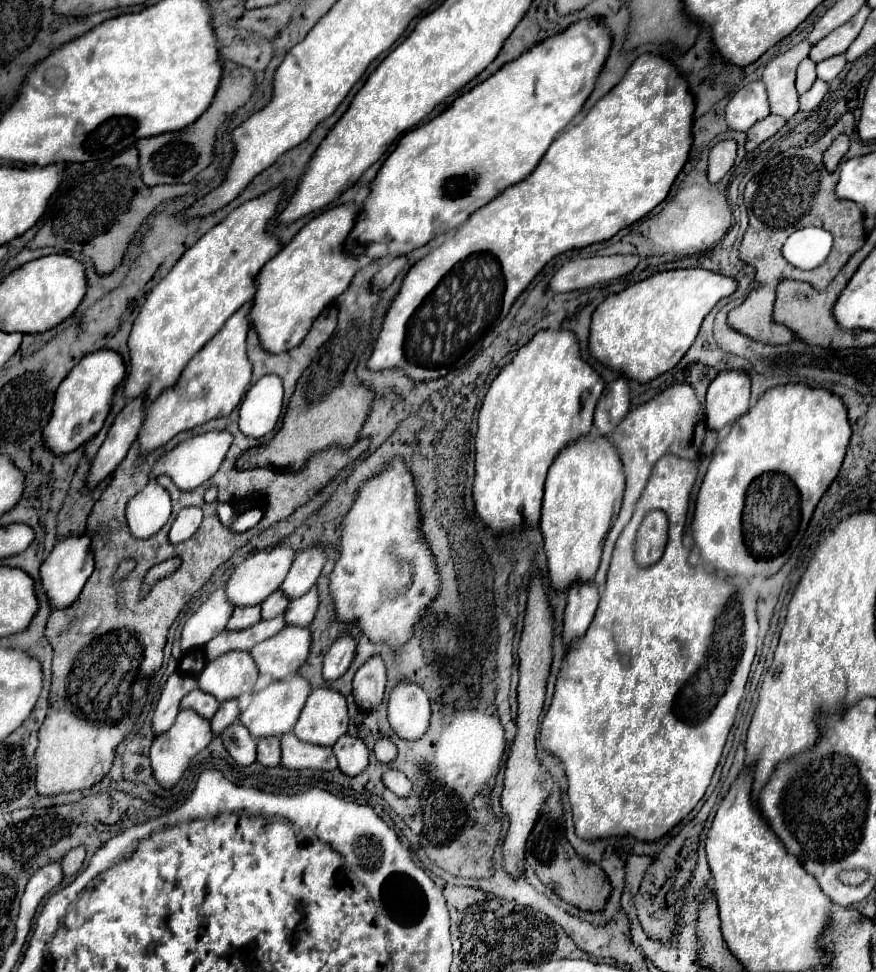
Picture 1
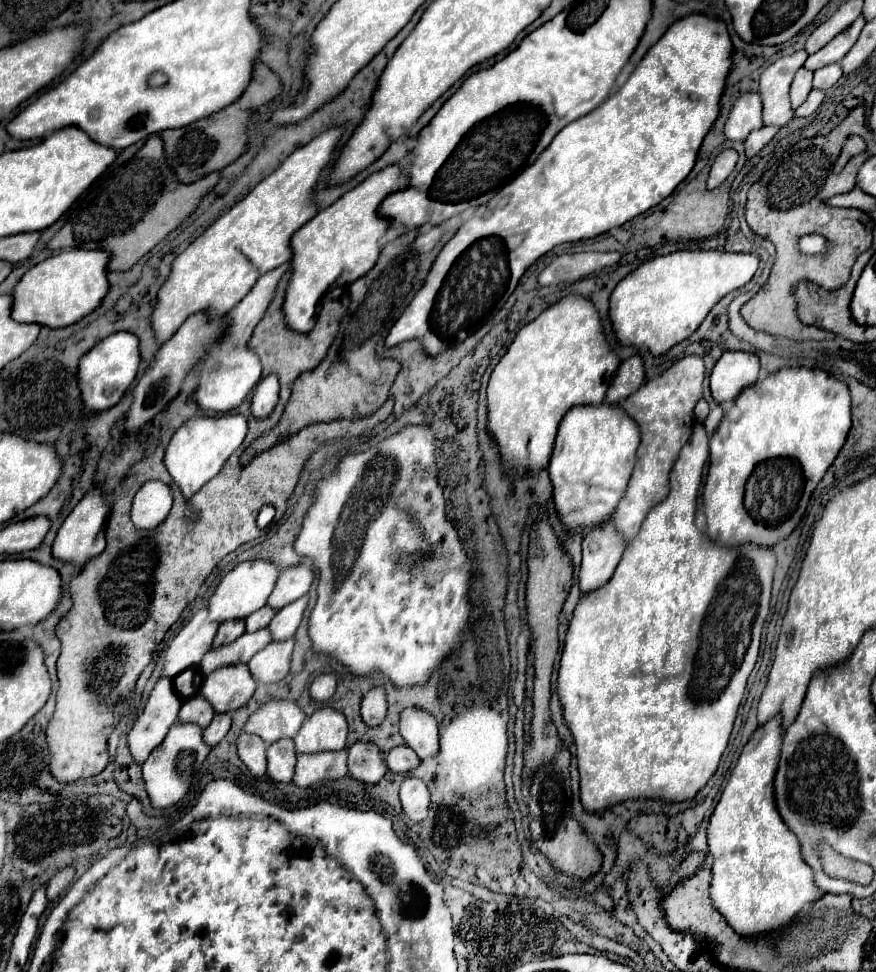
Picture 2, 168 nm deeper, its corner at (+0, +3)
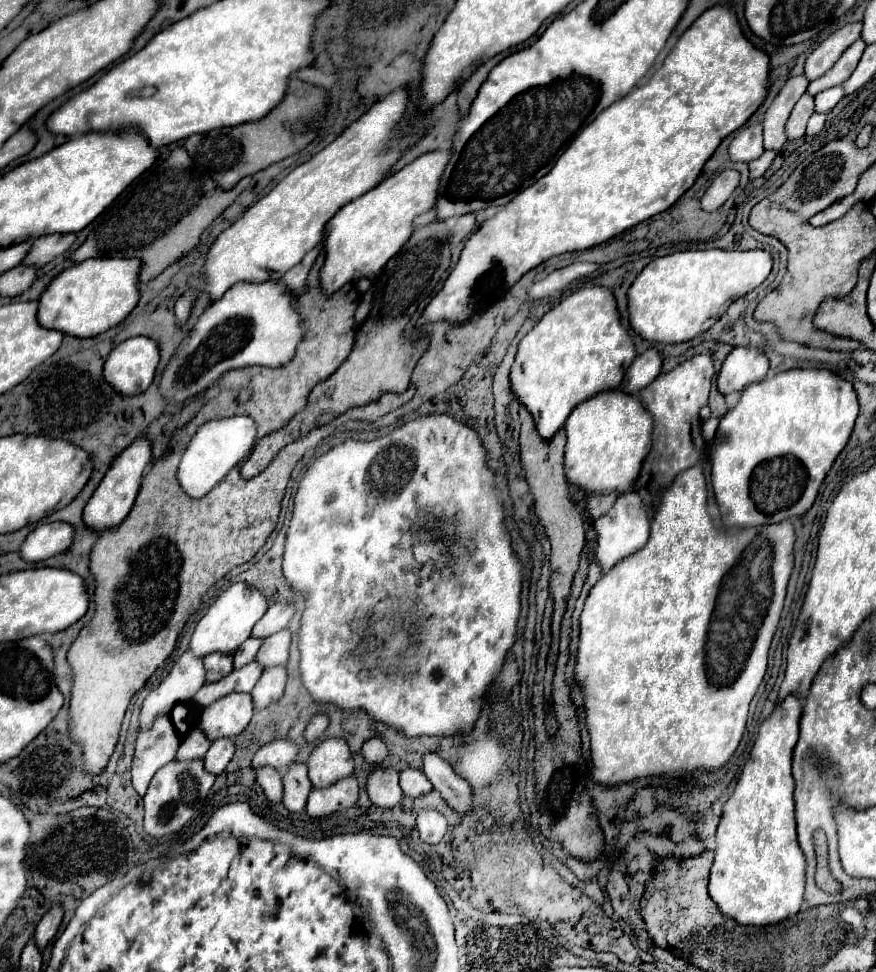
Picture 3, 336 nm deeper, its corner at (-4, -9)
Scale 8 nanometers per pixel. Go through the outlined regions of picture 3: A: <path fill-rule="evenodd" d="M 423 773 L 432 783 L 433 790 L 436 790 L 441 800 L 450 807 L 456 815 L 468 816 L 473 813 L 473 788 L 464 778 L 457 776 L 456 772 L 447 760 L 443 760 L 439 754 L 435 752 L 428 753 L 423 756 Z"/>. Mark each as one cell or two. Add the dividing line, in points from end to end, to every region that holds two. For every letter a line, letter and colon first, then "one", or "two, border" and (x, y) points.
A: one

